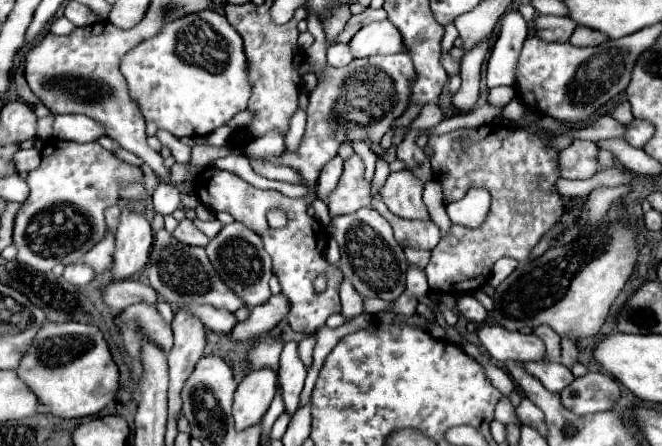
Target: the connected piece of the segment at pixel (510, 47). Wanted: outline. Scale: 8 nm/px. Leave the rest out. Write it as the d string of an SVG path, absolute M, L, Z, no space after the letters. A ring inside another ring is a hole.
M519 12L503 14L499 36L487 62L487 88L515 84L515 58L519 58L527 34L529 28Z

